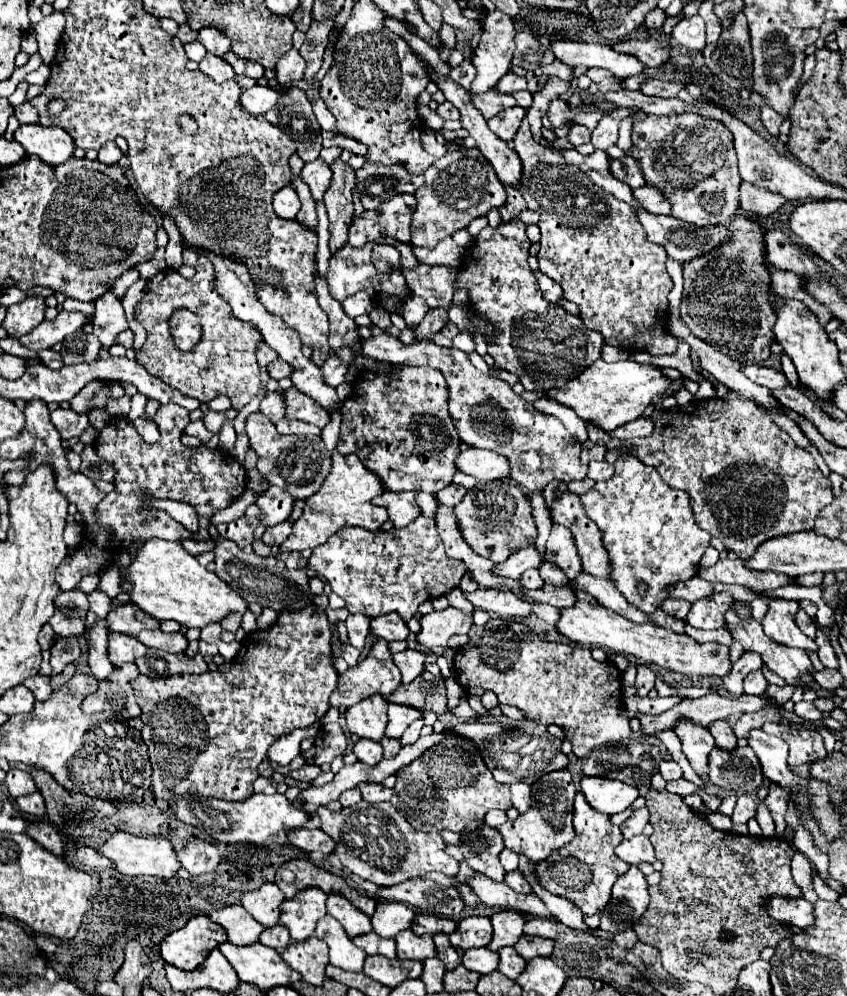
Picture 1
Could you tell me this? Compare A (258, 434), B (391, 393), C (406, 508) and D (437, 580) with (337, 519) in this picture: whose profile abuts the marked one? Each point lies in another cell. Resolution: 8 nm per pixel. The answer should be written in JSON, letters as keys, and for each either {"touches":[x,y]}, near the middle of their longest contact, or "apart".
{"A":{"touches":[323,479]},"B":{"touches":[363,466]},"C":{"touches":[380,505]},"D":{"touches":[342,528]}}

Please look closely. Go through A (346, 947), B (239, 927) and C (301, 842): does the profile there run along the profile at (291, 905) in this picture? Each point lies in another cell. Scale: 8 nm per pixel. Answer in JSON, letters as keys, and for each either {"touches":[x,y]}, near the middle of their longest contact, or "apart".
{"A":{"touches":[318,922]},"B":"apart","C":"apart"}

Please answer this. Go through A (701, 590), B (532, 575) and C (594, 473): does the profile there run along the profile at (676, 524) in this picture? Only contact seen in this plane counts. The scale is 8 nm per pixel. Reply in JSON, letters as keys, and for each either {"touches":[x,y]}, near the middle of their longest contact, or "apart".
{"A":{"touches":[678,584]},"B":"apart","C":{"touches":[611,476]}}

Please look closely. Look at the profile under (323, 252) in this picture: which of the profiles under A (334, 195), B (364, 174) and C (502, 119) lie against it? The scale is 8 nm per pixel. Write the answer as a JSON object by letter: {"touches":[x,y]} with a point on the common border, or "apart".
{"A":{"touches":[328,227]},"B":"apart","C":"apart"}

